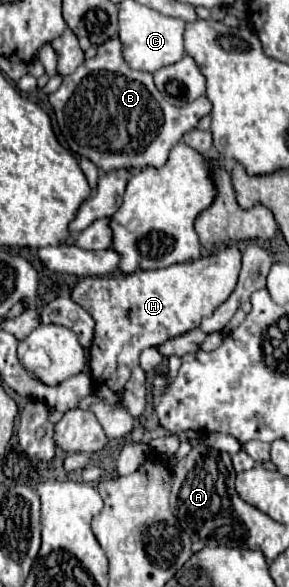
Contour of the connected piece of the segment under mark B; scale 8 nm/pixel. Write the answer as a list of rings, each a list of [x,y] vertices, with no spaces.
[[[118,38],[106,40],[96,48],[96,56],[84,60],[74,74],[62,78],[62,86],[48,96],[56,122],[70,150],[94,160],[100,172],[132,168],[138,172],[150,166],[164,166],[168,152],[182,136],[196,128],[198,120],[210,114],[210,100],[200,96],[188,106],[172,106],[156,90],[150,72],[132,70],[122,58]]]

